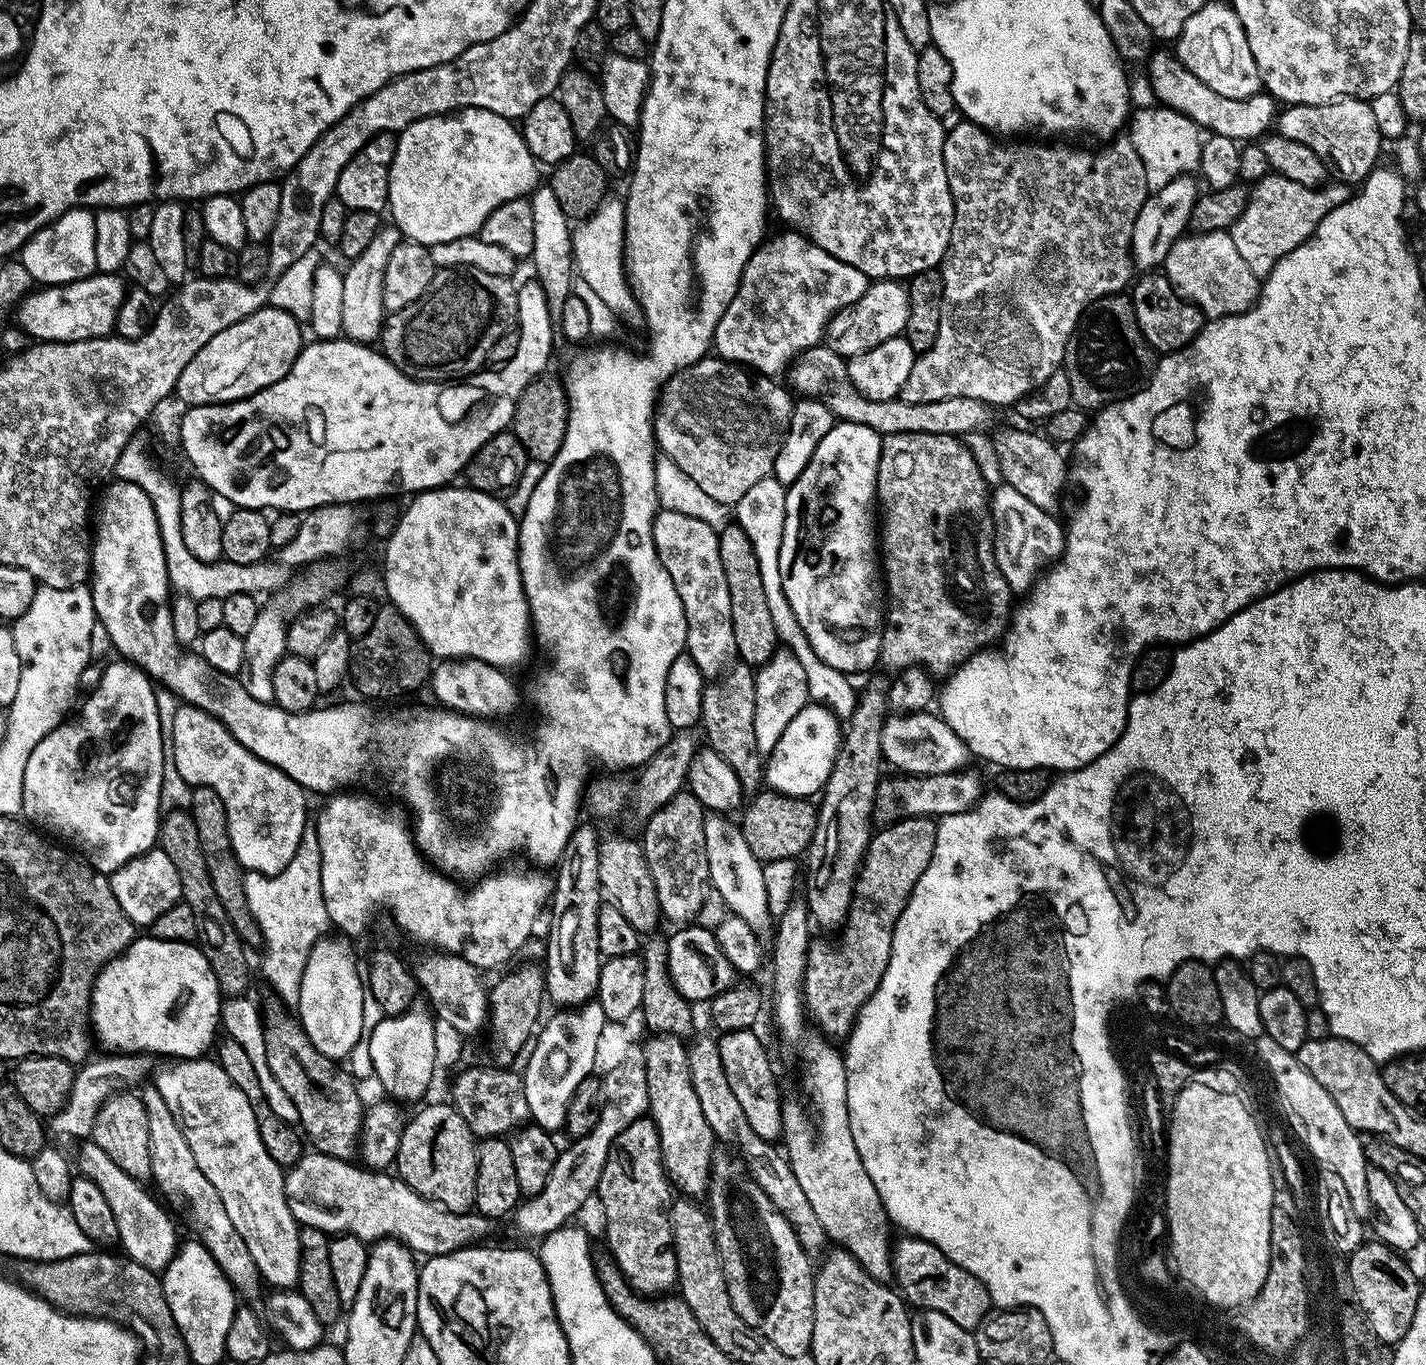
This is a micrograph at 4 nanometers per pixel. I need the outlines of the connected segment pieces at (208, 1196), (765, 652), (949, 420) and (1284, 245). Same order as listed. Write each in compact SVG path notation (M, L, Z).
M155 1086L141 1087L138 1095L146 1106L146 1118L150 1126L150 1158L152 1159L151 1179L168 1196L177 1196L184 1200L188 1207L188 1216L192 1219L195 1237L210 1250L214 1262L218 1262L224 1276L236 1289L237 1293L252 1292L262 1277L254 1258L250 1258L250 1250L246 1250L246 1242L242 1242L242 1234L234 1230L234 1222L230 1222L230 1214L226 1214L226 1206L222 1198L218 1198L218 1190L210 1186L210 1178L198 1170L198 1162L194 1162L194 1154L190 1150L190 1142L186 1142L186 1134L178 1126L174 1114L170 1114L170 1106L158 1094Z
M730 522L718 532L718 558L722 558L722 574L726 574L726 586L730 590L730 618L734 626L735 655L749 668L759 669L761 664L770 662L770 658L778 651L778 639L774 618L770 618L770 605L766 602L766 590L762 590L762 574L758 570L758 556L754 554L754 546L750 546L750 538L746 538L746 530L735 522Z
M817 346L806 350L800 356L792 361L787 369L787 383L800 391L801 397L809 400L821 400L833 414L833 417L840 422L854 422L858 426L870 426L870 430L879 432L881 437L890 434L918 434L925 432L926 434L942 434L943 436L954 436L964 438L969 432L983 432L990 429L992 424L993 409L989 405L983 404L980 400L966 397L946 398L944 401L923 402L921 405L915 405L914 402L904 402L902 399L895 398L888 401L871 401L870 398L859 392L854 386L854 382L850 378L850 370L848 369L848 360L839 356L834 350L830 350L827 346Z
M1275 174L1264 176L1255 181L1251 189L1246 210L1230 226L1234 246L1238 246L1238 254L1254 270L1258 277L1269 276L1274 270L1274 258L1290 254L1298 245L1312 237L1318 222L1333 212L1339 204L1346 202L1350 188L1344 182L1325 183L1319 188L1302 186L1302 182L1290 182L1290 178L1282 178Z

